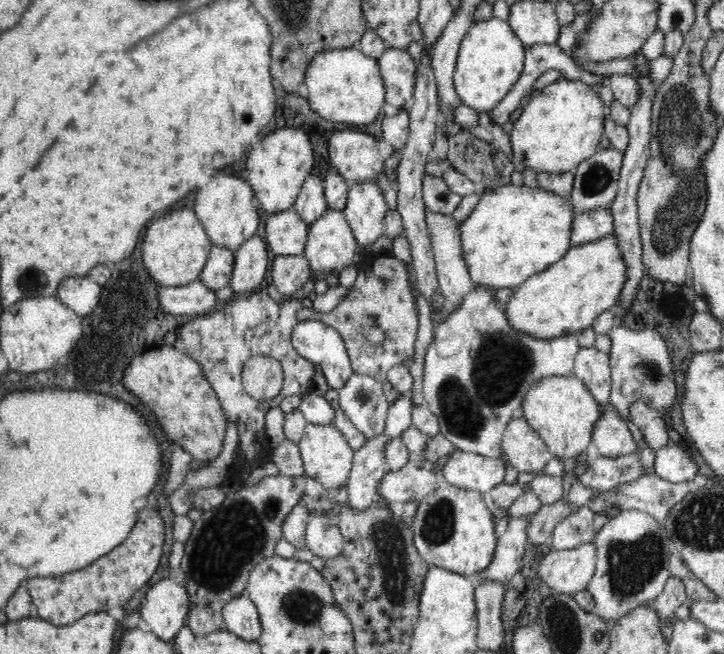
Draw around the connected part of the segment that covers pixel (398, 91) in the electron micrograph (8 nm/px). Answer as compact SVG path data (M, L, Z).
M389 48L377 59L386 94L385 102L404 108L412 101L415 90L417 62L406 48Z

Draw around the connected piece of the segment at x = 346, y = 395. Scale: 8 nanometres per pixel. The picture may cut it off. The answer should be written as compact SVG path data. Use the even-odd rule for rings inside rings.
M353 373L339 390L339 408L357 426L366 440L384 432L389 402L383 383L368 375Z

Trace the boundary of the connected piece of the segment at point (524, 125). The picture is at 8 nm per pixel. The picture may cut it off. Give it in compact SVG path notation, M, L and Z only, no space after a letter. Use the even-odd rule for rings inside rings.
M557 79L536 90L528 104L515 116L513 128L509 133L513 156L521 159L526 167L536 172L563 174L574 171L580 162L590 158L597 151L606 118L605 105L593 87L579 80Z

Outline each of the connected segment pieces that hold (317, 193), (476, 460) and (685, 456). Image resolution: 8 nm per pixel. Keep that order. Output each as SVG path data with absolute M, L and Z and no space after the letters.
M313 175L308 176L292 209L308 224L318 220L328 209L322 179Z
M454 450L450 458L442 464L446 482L451 486L472 489L478 492L490 491L499 483L504 483L506 467L503 460L486 459L475 454Z
M674 442L656 450L653 466L655 474L672 483L692 482L699 469L690 454Z

